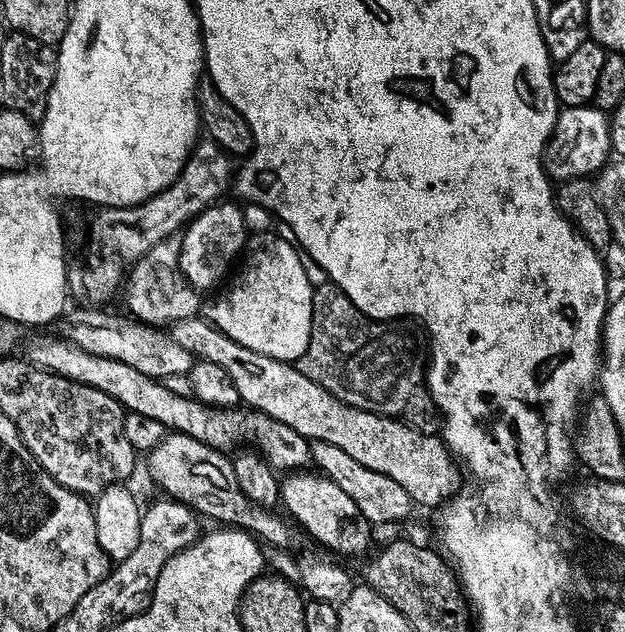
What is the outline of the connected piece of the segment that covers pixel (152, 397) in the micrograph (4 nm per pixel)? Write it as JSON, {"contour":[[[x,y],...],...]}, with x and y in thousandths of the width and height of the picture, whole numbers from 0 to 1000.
{"contour":[[[58,532],[45,546],[42,544],[37,546],[37,551],[40,549],[37,562],[46,576],[93,592],[99,598],[150,611],[150,617],[176,623],[176,630],[182,630],[182,636],[189,636],[205,652],[227,655],[234,661],[248,661],[251,668],[259,668],[266,680],[309,690],[317,693],[317,699],[354,712],[402,706],[418,722],[426,723],[435,741],[454,750],[494,739],[499,726],[496,698],[483,687],[477,687],[477,680],[464,680],[464,674],[426,655],[398,649],[390,642],[342,646],[338,639],[325,639],[322,633],[307,627],[277,623],[251,597],[227,592],[227,585],[214,585],[214,579],[189,573],[189,566],[163,566],[144,560],[107,535],[94,538],[90,532]]]}

